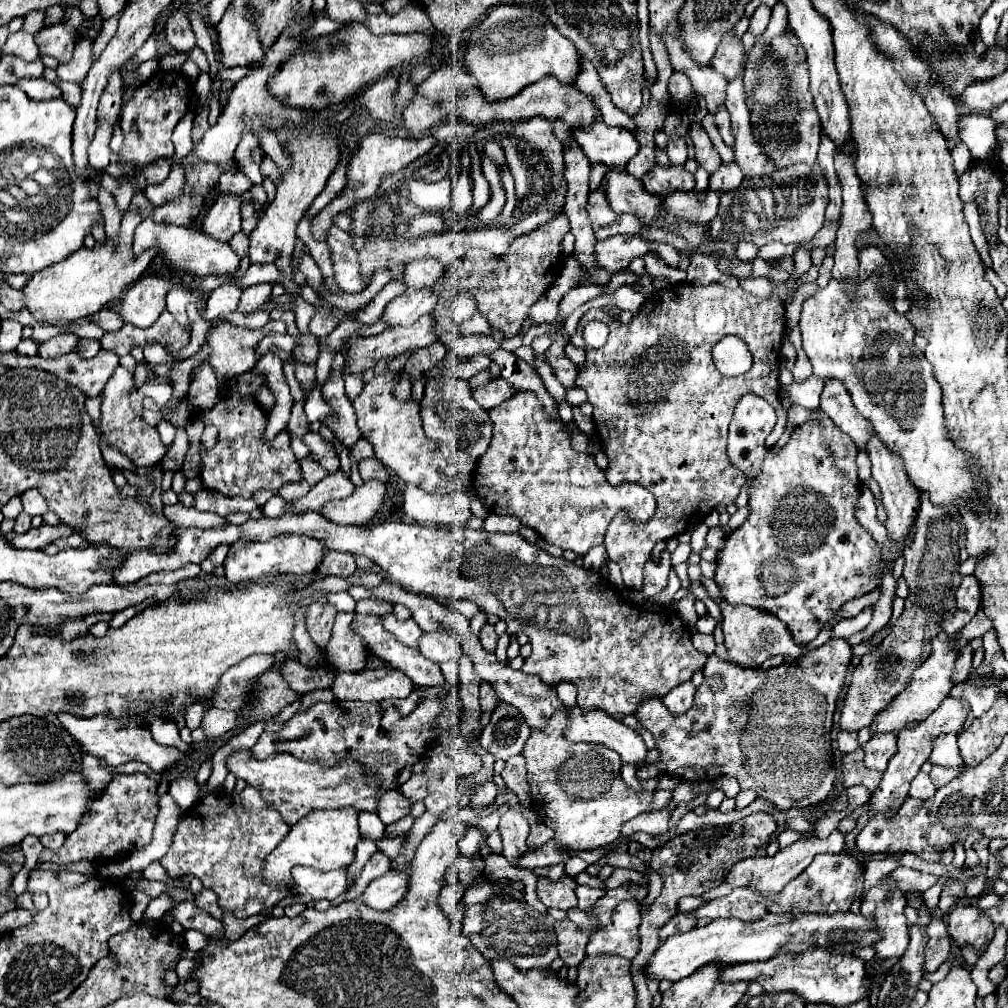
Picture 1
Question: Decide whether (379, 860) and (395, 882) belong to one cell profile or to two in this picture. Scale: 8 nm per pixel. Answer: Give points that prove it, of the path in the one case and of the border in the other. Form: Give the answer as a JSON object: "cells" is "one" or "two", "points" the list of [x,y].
{"cells":"two","points":[[359,900],[359,896],[366,890],[370,881],[380,878],[385,872],[391,870]]}

